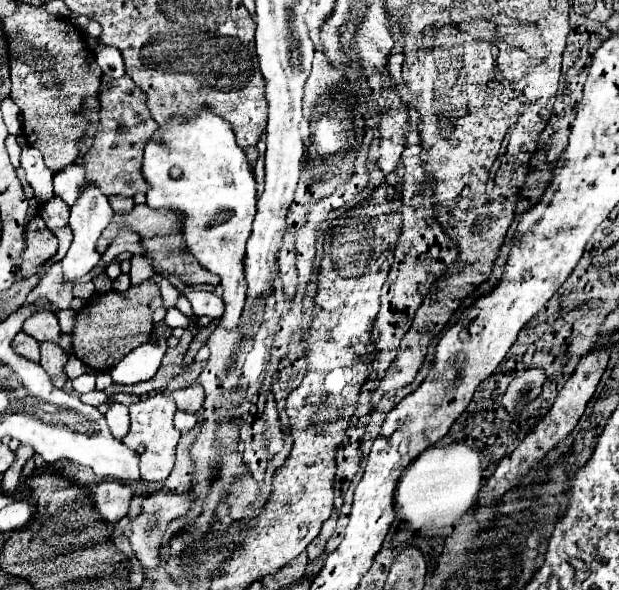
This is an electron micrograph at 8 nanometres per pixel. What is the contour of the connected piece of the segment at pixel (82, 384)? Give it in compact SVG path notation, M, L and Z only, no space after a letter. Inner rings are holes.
M83 374L79 378L73 380L73 390L79 392L79 394L85 394L85 392L91 392L95 388L95 376L93 374Z

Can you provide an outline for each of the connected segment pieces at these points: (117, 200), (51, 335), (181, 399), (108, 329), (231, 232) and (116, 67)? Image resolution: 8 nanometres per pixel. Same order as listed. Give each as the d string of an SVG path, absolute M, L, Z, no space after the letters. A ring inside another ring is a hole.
M113 196L113 198L109 198L109 202L117 214L129 214L135 206L133 198L121 198L121 196Z
M35 312L31 318L25 320L23 324L23 332L33 336L35 340L49 340L49 342L55 342L59 344L65 352L71 354L71 336L69 334L63 334L59 330L59 320L57 320L57 314L55 312Z
M193 384L189 388L183 388L183 390L177 390L171 394L177 402L177 408L179 410L187 410L187 412L197 412L201 406L203 406L203 400L205 400L205 392L199 384Z
M151 280L131 286L127 292L107 292L85 300L83 310L77 312L73 328L73 354L89 368L97 372L111 370L125 354L147 342L153 332L151 314L163 306L161 290Z
M201 110L191 120L171 118L145 146L143 174L151 186L147 192L149 208L171 208L185 214L183 238L189 252L193 252L201 266L221 276L221 288L227 292L221 326L227 330L237 328L245 304L243 258L255 218L257 184L243 150L235 144L229 122L209 110ZM173 166L183 168L183 178L173 180L169 176Z
M97 44L94 50L95 61L104 74L112 78L120 78L125 75L125 65L120 51L113 46ZM117 74L117 76L115 76Z

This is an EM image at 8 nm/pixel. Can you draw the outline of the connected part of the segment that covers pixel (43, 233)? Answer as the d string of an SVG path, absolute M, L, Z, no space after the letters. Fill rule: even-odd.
M35 216L31 218L27 226L27 248L23 254L21 272L23 276L33 276L37 268L47 262L57 252L57 238L55 234L45 226L45 222Z

